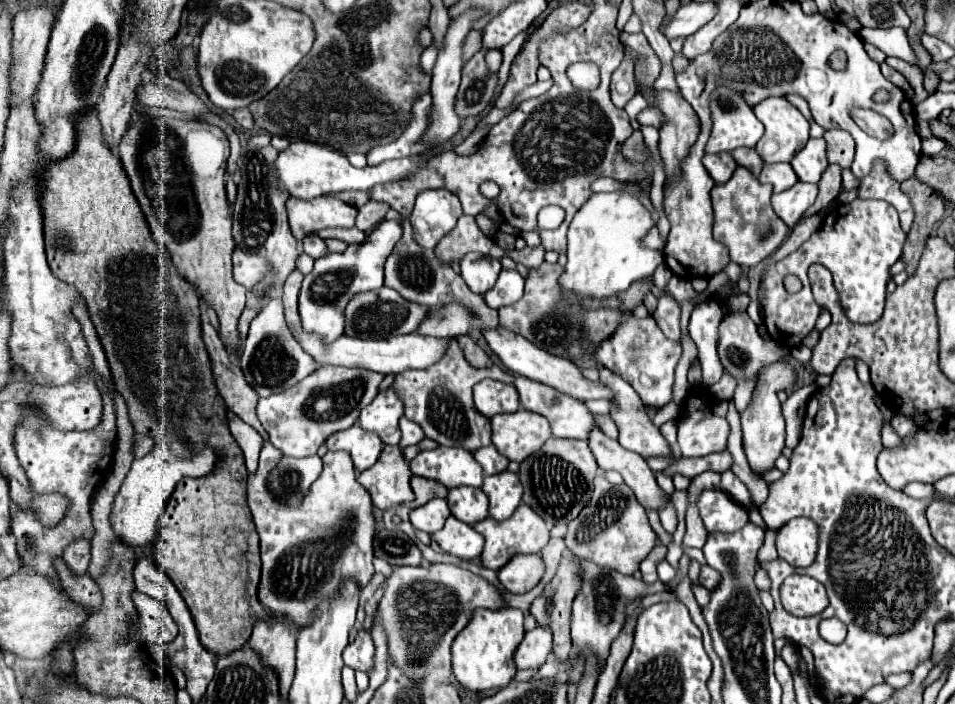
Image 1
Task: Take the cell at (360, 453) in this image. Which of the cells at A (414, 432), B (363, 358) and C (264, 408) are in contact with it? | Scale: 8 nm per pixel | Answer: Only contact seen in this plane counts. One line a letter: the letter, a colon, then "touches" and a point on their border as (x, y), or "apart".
A: apart
B: apart
C: touches (341, 429)

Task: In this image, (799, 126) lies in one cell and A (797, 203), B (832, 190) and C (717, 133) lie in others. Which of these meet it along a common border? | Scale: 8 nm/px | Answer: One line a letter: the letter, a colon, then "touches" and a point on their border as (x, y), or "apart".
A: apart
B: apart
C: touches (761, 123)

